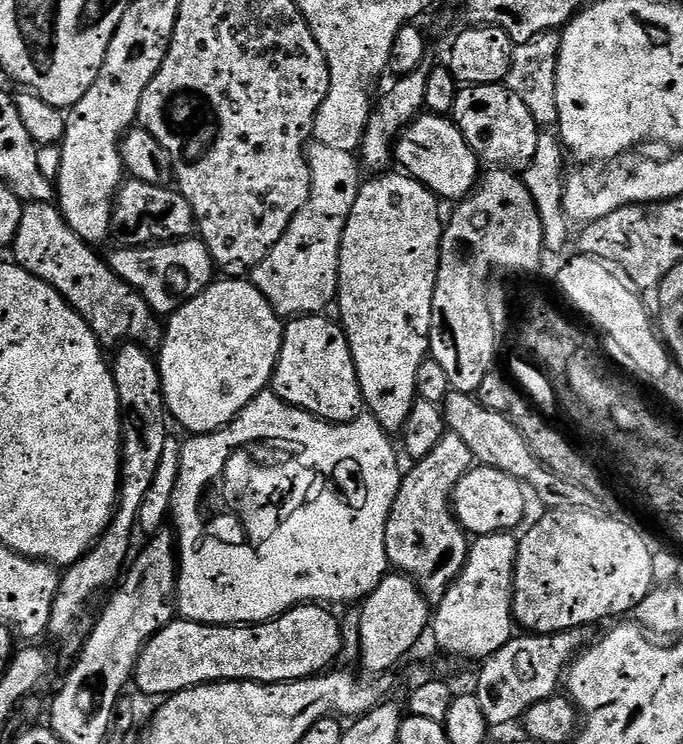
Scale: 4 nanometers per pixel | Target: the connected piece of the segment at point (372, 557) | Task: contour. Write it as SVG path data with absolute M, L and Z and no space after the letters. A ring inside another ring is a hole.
M271 390L256 396L224 428L185 439L170 515L173 521L176 519L174 531L178 541L176 598L179 615L199 624L243 626L273 620L275 616L302 604L348 606L363 601L390 572L386 554L386 522L400 489L402 467L388 440L391 440L389 433L371 415L361 415L359 420L351 420L348 424L332 424L278 399ZM266 434L288 434L288 440L302 442L310 454L318 452L322 466L332 466L330 470L324 468L324 472L322 468L318 470L318 496L324 496L322 500L330 502L308 502L308 506L288 522L288 526L278 534L272 534L268 544L262 544L262 558L258 558L250 552L250 544L256 544L256 538L252 538L246 520L242 518L242 510L228 500L228 492L232 492L230 482L208 480L222 468L226 456L230 456L236 446L256 440L256 436L258 442L264 444Z

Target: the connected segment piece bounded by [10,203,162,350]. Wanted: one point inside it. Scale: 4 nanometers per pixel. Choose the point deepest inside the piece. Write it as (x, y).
(46, 247)

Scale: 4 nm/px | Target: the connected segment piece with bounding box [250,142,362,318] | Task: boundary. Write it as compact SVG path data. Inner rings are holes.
M314 142L309 145L306 155L308 165L311 167L311 197L306 206L291 220L286 234L275 244L274 250L250 274L252 284L266 297L281 318L315 316L323 313L326 306L337 299L340 284L341 239L362 183L353 153Z

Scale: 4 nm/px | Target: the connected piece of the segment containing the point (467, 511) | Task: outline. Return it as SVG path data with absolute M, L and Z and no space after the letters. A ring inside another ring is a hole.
M474 466L456 487L452 506L456 510L456 521L473 537L489 536L495 532L511 533L516 530L512 528L523 522L524 515L528 512L527 495L529 496L526 485L518 478L502 474L502 470Z

